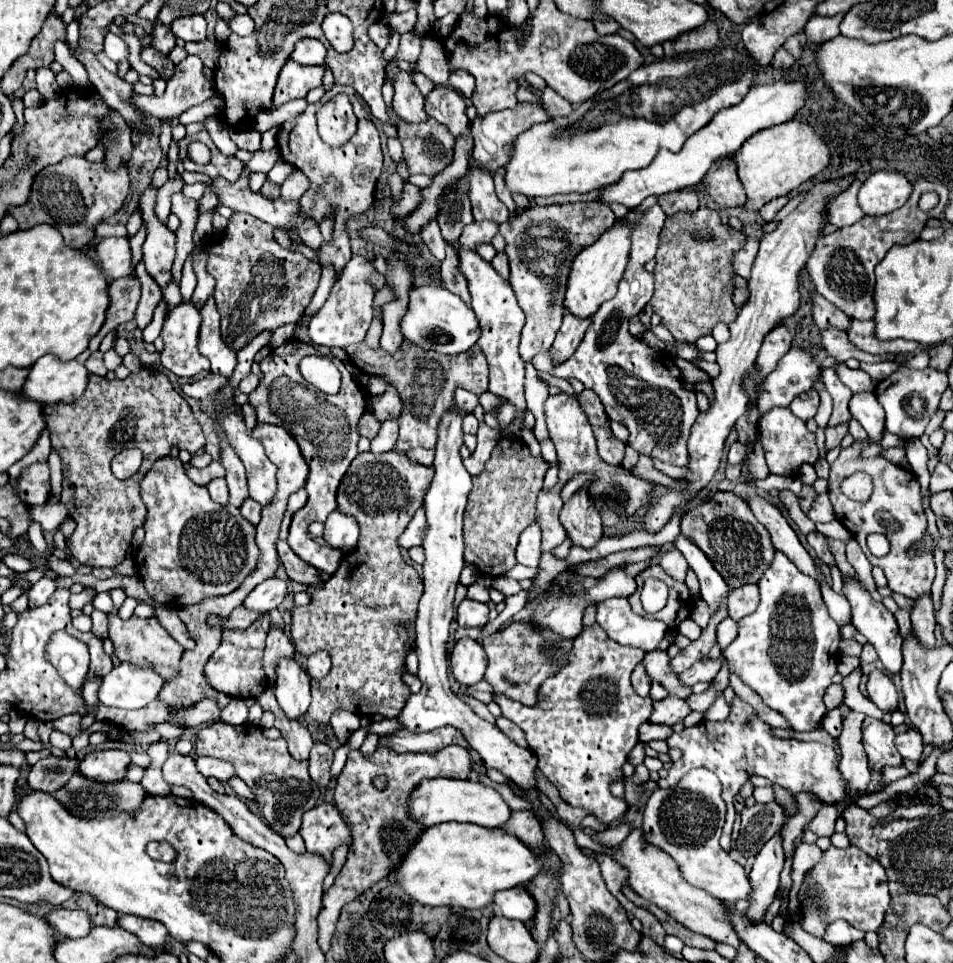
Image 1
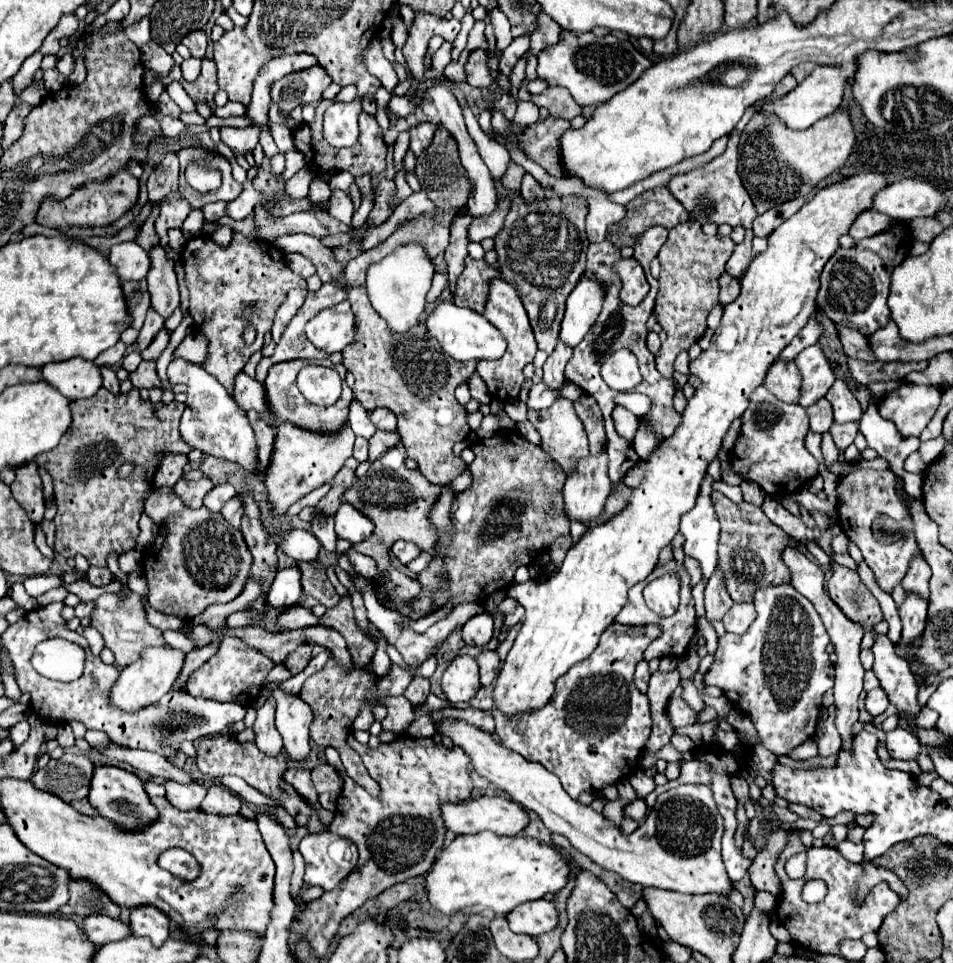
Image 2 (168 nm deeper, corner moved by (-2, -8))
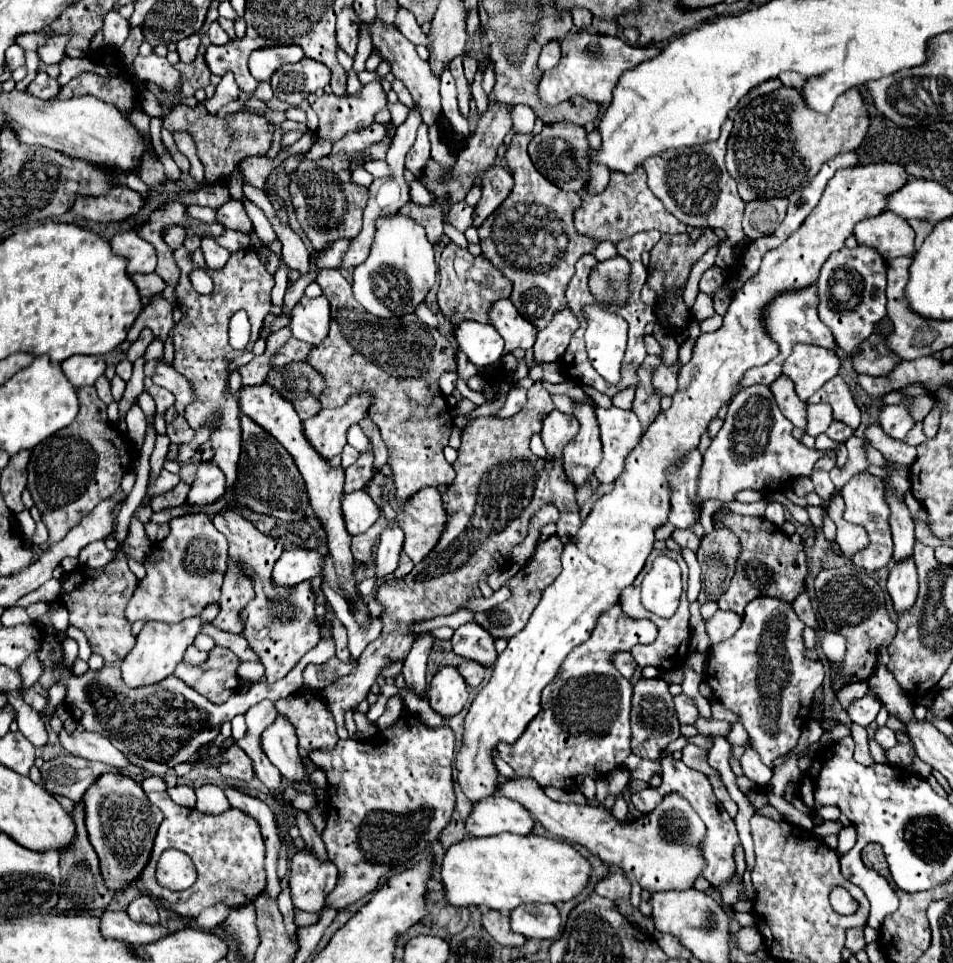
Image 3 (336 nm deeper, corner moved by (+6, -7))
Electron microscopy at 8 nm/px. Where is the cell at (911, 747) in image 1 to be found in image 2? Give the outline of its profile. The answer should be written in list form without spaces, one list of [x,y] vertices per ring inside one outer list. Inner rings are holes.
[[[899,726],[893,732],[887,732],[887,752],[897,760],[917,760],[921,744],[911,730]]]

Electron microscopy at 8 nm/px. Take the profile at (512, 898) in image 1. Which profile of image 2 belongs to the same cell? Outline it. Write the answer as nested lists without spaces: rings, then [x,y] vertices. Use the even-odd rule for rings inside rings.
[[[549,898],[519,904],[505,918],[513,932],[529,936],[545,934],[557,926],[557,910]]]

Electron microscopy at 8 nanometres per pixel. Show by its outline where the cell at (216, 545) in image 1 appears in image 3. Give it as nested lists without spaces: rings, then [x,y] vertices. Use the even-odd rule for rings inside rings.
[[[185,515],[169,523],[171,533],[153,545],[145,561],[145,579],[137,585],[125,607],[125,617],[133,621],[165,621],[179,623],[181,619],[199,615],[205,605],[217,603],[221,583],[227,573],[227,539],[221,535],[207,515]]]

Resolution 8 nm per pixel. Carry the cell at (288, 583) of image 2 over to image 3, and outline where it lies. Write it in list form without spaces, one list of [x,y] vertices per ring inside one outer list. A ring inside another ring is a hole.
[[[285,549],[281,559],[275,563],[273,579],[277,585],[293,587],[301,581],[309,581],[321,575],[325,569],[325,557],[317,549]]]

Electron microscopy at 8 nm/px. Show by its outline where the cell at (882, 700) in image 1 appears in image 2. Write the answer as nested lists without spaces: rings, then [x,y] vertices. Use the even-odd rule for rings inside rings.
[[[873,688],[867,692],[867,698],[865,698],[865,708],[871,716],[877,716],[877,714],[883,714],[885,708],[889,706],[889,700],[887,700],[887,694],[883,692],[883,688]]]

